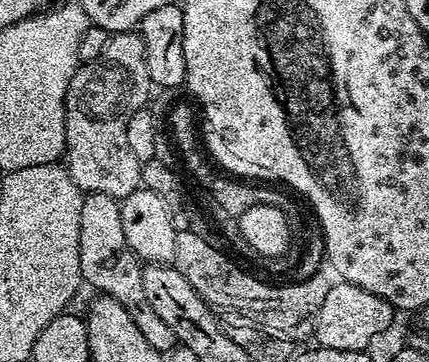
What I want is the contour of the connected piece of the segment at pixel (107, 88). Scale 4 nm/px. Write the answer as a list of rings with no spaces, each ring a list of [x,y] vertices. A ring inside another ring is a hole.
[[[137,31],[119,32],[111,35],[110,41],[100,50],[100,58],[79,63],[66,95],[66,151],[64,167],[66,173],[76,182],[84,194],[108,194],[113,200],[121,201],[137,188],[142,187],[143,161],[132,154],[128,147],[128,118],[138,108],[145,108],[151,102],[150,75],[146,65],[146,51],[141,35]]]

